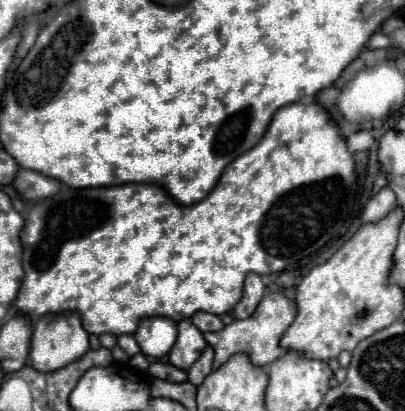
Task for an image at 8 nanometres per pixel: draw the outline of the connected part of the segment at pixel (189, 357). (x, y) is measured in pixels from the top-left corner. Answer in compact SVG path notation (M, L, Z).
M187 319L179 321L177 329L179 329L179 335L177 335L173 349L169 351L169 361L171 361L171 365L175 365L179 369L189 369L191 363L195 363L195 359L199 359L199 355L207 347L207 343L205 343L201 331Z

